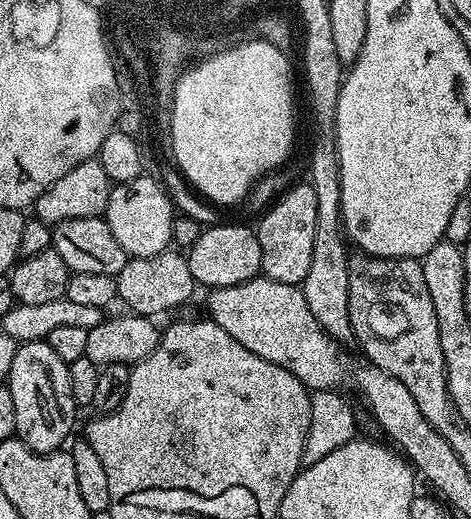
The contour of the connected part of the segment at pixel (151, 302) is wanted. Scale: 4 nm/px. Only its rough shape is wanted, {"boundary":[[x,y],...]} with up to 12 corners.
{"boundary":[[167,251],[130,257],[118,301],[157,318],[196,290],[189,260]]}

